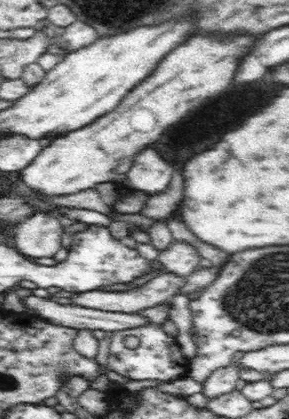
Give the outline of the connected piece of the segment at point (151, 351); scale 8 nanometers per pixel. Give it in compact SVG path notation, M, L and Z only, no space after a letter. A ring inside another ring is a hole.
M156 324L114 331L108 352L107 360L110 370L129 376L132 379L160 378L160 380L170 380L170 378L186 374L190 364L190 360L188 361L182 357L176 339L162 331L160 325ZM126 336L136 336L140 340L140 344L136 348L126 347L124 345Z

